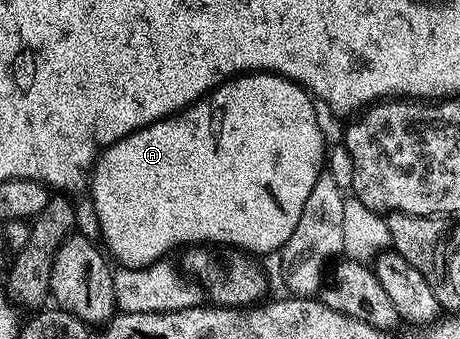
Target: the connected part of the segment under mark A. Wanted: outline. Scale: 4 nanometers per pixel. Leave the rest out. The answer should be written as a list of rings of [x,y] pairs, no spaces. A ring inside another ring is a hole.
[[[253,72],[226,80],[206,98],[196,100],[182,112],[176,112],[174,116],[166,116],[163,120],[148,124],[146,128],[138,128],[115,144],[102,149],[95,161],[89,188],[91,184],[91,200],[95,203],[92,204],[93,210],[97,214],[102,243],[107,243],[106,251],[112,257],[115,255],[120,260],[118,263],[125,268],[145,268],[149,264],[162,261],[166,257],[163,256],[166,252],[171,252],[174,248],[175,252],[188,245],[227,244],[226,246],[232,249],[240,249],[248,254],[278,253],[293,234],[294,227],[297,226],[305,207],[305,200],[325,168],[323,128],[319,125],[319,116],[315,113],[315,108],[317,109],[316,101],[301,85],[286,80],[284,76],[277,76],[273,72]]]

